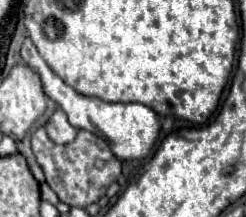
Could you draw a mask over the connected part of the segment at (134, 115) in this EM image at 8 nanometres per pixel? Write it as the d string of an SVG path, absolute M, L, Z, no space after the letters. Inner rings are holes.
M30 37L24 39L24 43L20 47L20 57L22 57L24 65L28 65L30 69L34 69L40 75L44 95L50 97L68 115L70 125L76 127L76 129L84 129L84 131L90 131L90 133L96 133L98 137L102 137L110 145L110 149L112 149L112 153L118 161L144 159L150 153L150 149L154 147L154 141L160 133L160 119L158 119L160 115L154 113L150 107L140 105L140 103L106 103L98 97L86 97L86 95L76 93L56 73L52 73L48 63L40 57L36 47L32 45Z

